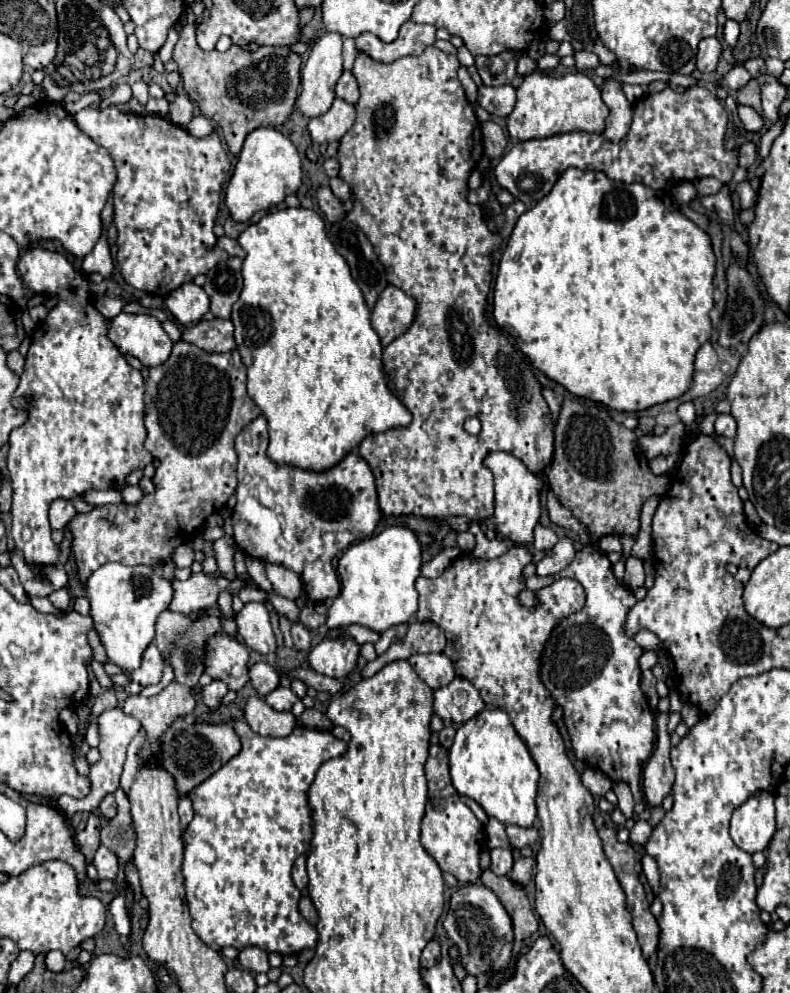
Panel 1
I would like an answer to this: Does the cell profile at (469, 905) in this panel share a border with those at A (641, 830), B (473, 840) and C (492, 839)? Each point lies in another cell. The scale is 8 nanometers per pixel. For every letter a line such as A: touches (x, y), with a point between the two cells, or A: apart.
A: apart
B: touches (468, 882)
C: apart

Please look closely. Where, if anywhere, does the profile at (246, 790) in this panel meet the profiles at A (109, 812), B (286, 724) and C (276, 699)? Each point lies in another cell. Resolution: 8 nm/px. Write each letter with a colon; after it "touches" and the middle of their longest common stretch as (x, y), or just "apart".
A: apart
B: touches (267, 735)
C: apart

